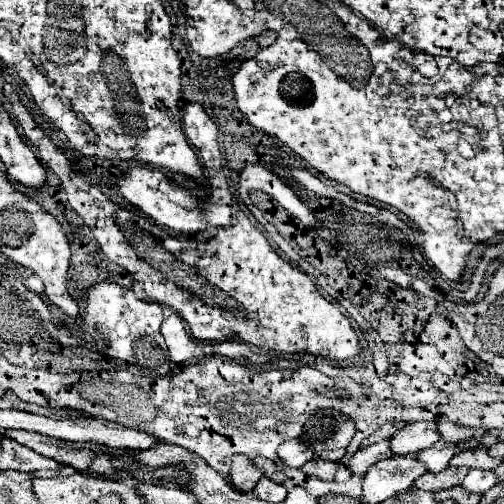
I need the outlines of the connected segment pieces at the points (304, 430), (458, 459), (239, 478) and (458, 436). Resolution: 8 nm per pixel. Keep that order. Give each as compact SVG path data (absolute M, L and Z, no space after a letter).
M332 406L322 408L322 412L314 412L314 416L308 416L308 420L304 420L300 426L302 442L310 444L310 448L314 448L314 452L324 460L334 462L346 454L354 434L354 420Z
M476 446L470 450L460 450L454 460L450 460L450 466L466 466L466 468L486 468L494 470L502 458L494 458L488 454L486 446Z
M236 454L232 456L232 470L230 470L230 482L234 484L234 488L238 492L250 492L258 480L264 476L264 472L260 468L256 468L252 464L250 458Z
M442 420L438 422L438 430L442 434L442 440L446 442L454 442L454 444L460 444L468 438L476 438L482 434L482 430L476 430L476 428L470 428L470 426L462 426L462 424L456 424L456 422L450 422L450 420Z

